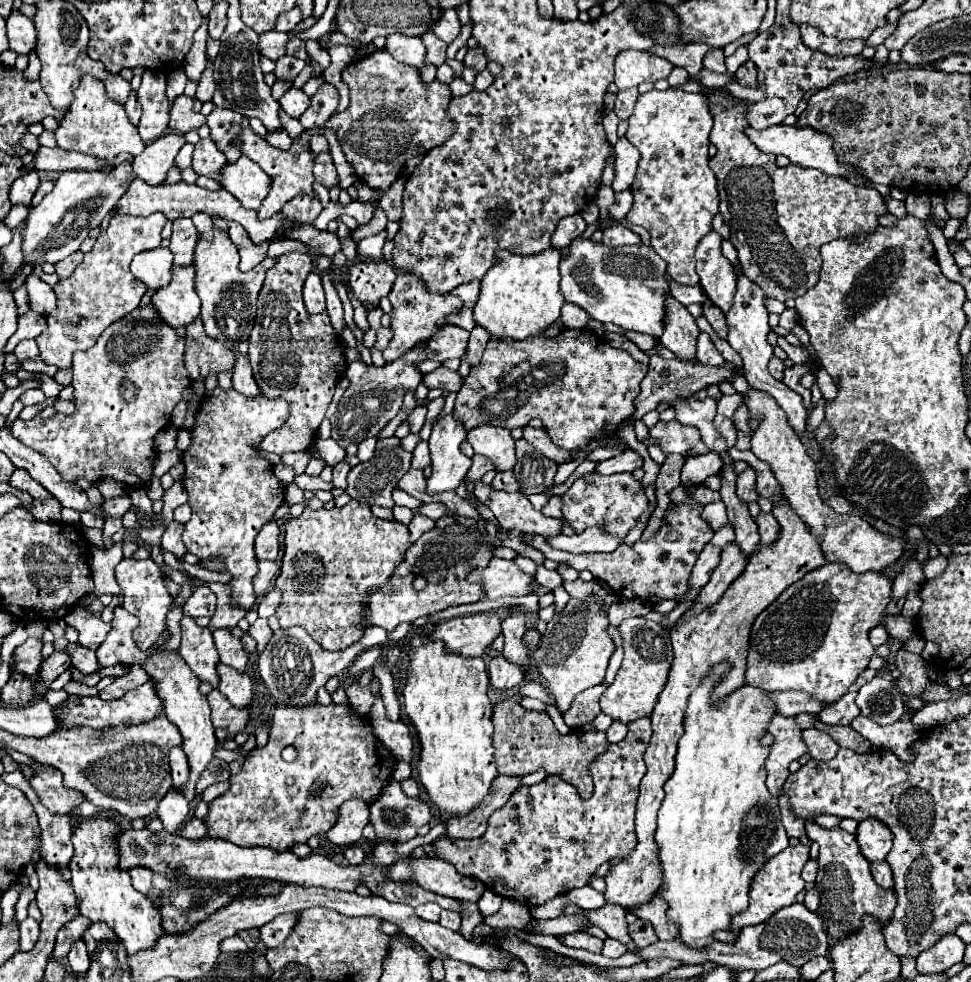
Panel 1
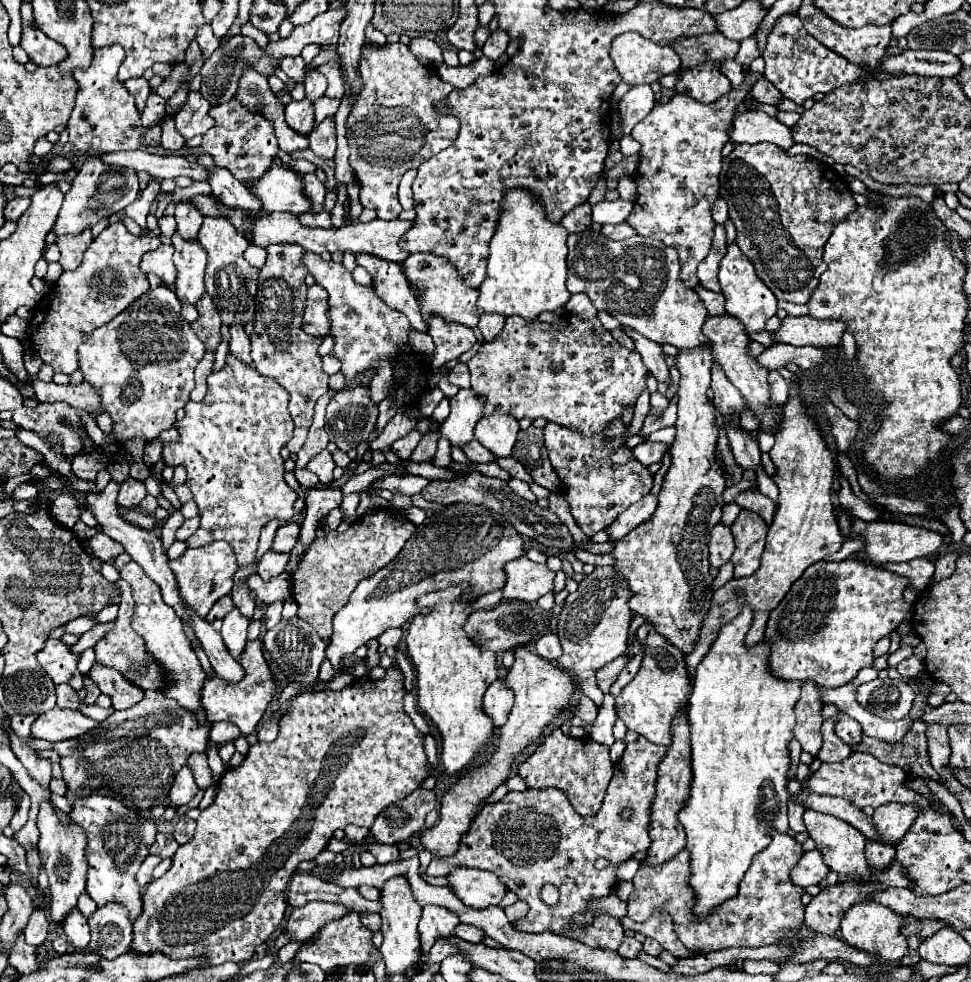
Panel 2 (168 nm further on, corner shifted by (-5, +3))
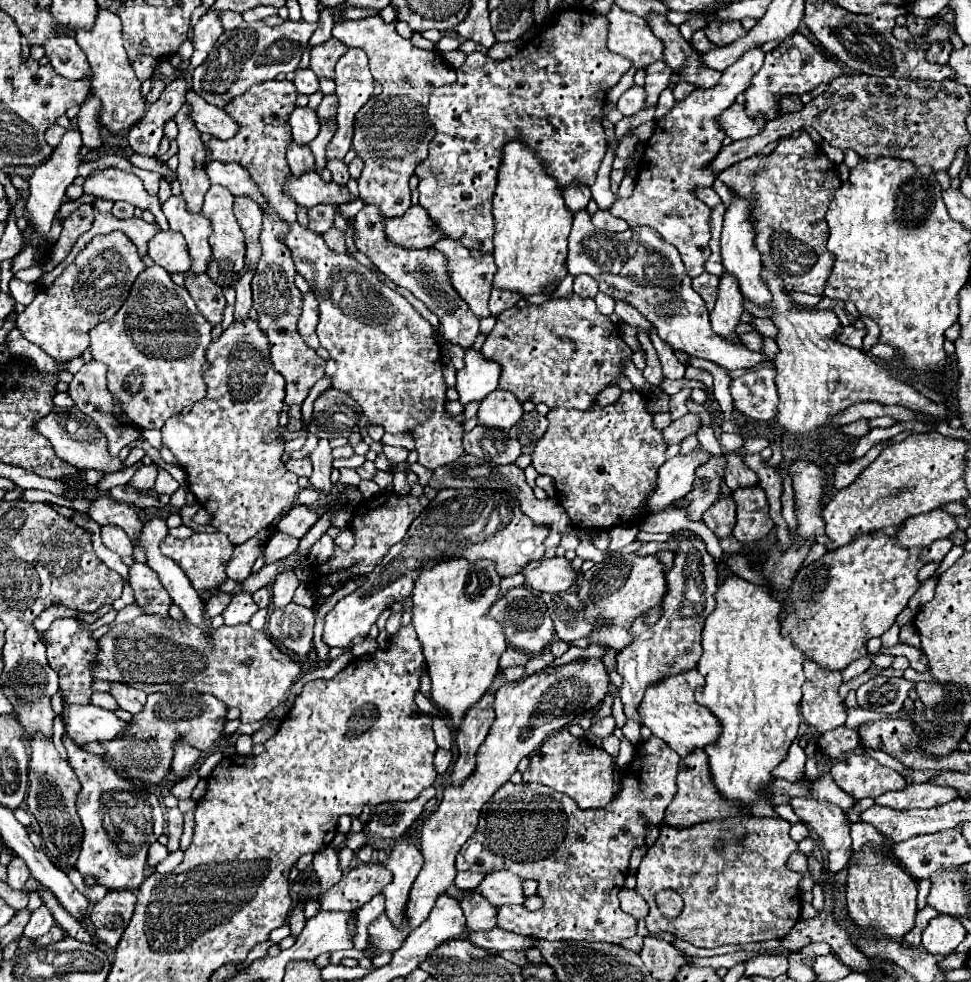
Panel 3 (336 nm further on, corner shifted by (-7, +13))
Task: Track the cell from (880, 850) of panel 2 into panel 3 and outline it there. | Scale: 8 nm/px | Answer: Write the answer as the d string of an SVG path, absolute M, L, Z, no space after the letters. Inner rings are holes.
M862 821L852 825L850 837L852 837L852 849L854 849L854 853L860 853L866 843L870 843L872 847L880 847L884 843L884 835L880 835L872 825L862 823Z

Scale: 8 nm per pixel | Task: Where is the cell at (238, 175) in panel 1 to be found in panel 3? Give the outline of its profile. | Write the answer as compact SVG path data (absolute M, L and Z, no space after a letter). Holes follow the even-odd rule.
M308 171L302 175L288 173L288 181L284 181L284 193L296 201L296 205L302 205L306 209L312 209L320 203L348 203L352 201L352 195L346 187L338 187L334 181L324 183L322 177L316 171Z

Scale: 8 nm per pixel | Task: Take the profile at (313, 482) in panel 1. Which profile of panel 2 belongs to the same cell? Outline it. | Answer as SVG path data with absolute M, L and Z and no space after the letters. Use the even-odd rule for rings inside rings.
M296 469L294 475L296 475L296 481L300 485L304 485L304 487L314 487L318 483L318 477L312 471L308 471L308 469Z

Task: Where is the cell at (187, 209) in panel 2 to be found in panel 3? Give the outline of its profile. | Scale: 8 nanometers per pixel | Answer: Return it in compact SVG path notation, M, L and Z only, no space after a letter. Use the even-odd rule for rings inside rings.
M184 105L176 113L176 123L178 123L178 157L180 165L176 169L178 181L182 185L182 197L188 205L188 211L200 213L202 211L202 201L206 195L206 189L210 187L210 181L206 173L202 171L202 165L206 163L206 147L200 141L200 133L192 119L188 117L188 107Z

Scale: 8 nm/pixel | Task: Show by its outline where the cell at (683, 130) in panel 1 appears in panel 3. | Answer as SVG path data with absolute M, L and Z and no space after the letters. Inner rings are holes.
M756 47L746 51L736 63L724 69L720 83L710 89L694 89L686 99L674 103L674 107L660 119L656 119L654 135L644 147L644 155L638 165L636 189L628 199L620 199L610 207L610 213L628 221L630 227L648 225L654 227L664 241L672 243L686 265L690 277L704 273L704 261L710 255L710 207L696 197L698 189L712 187L716 175L710 169L710 161L722 149L726 137L720 129L720 113L728 109L760 71L764 53Z

